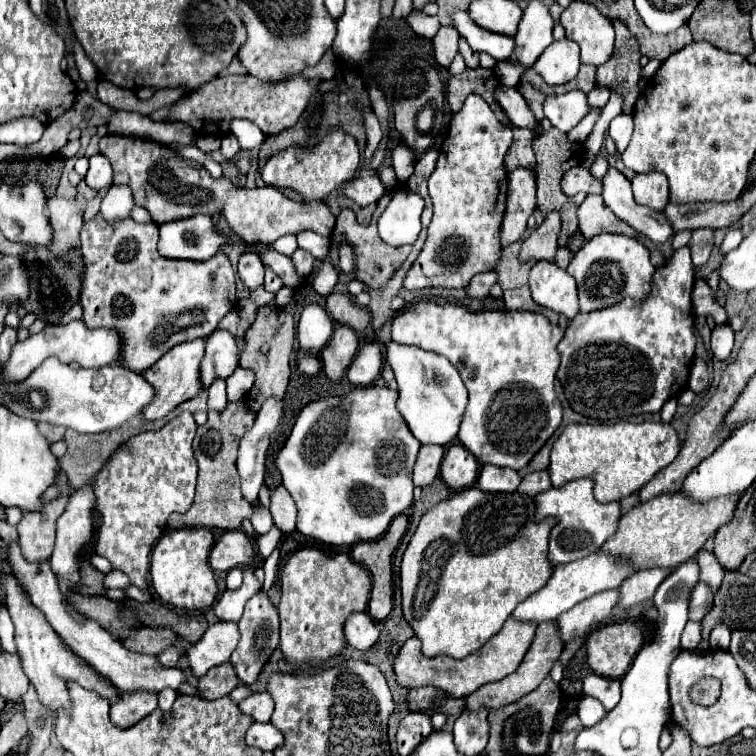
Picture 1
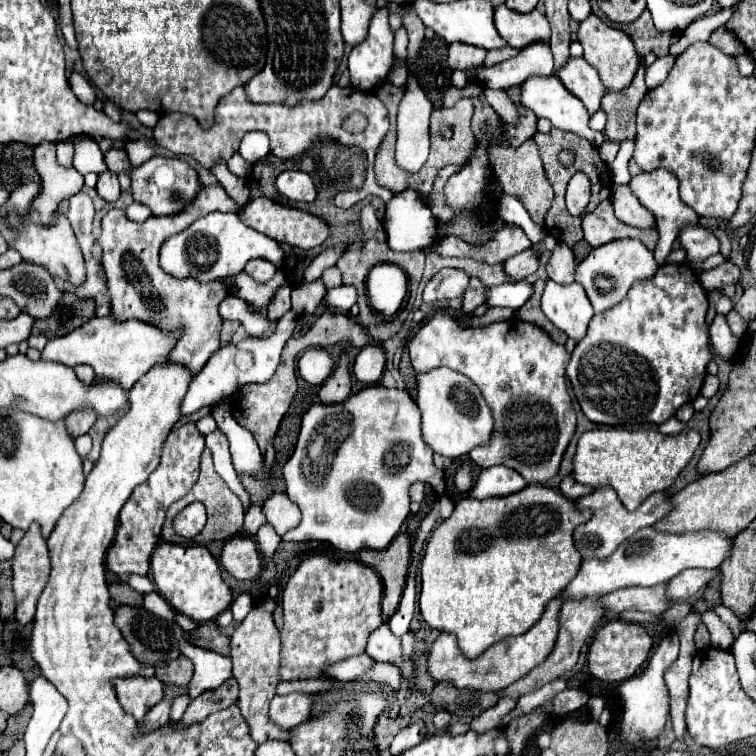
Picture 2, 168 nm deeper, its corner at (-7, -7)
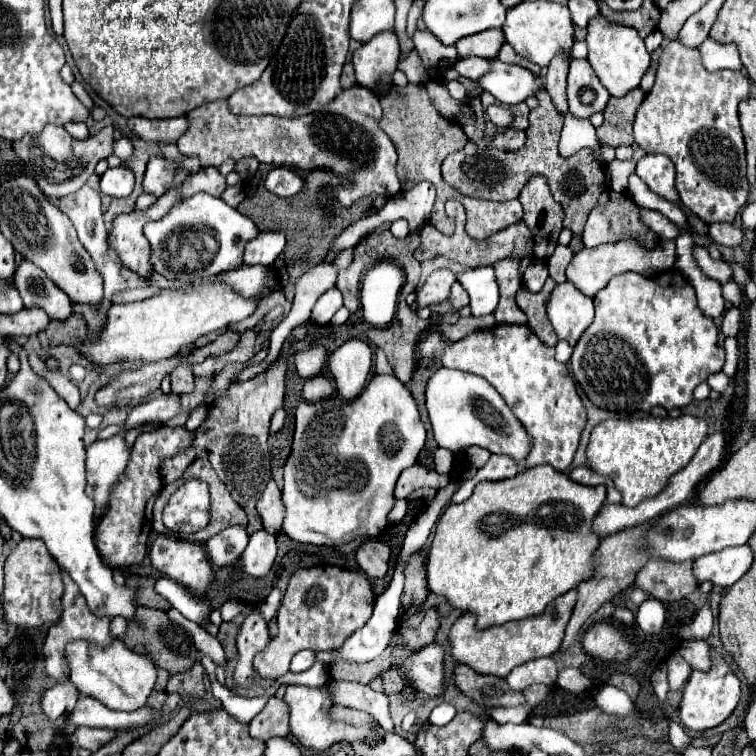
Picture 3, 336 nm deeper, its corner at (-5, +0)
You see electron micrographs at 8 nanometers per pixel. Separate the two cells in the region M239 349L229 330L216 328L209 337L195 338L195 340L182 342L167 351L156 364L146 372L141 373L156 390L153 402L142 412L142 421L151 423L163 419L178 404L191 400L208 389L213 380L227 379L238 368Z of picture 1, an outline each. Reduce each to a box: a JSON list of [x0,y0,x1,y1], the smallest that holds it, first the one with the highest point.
[[202,328,239,389],[141,337,207,423]]

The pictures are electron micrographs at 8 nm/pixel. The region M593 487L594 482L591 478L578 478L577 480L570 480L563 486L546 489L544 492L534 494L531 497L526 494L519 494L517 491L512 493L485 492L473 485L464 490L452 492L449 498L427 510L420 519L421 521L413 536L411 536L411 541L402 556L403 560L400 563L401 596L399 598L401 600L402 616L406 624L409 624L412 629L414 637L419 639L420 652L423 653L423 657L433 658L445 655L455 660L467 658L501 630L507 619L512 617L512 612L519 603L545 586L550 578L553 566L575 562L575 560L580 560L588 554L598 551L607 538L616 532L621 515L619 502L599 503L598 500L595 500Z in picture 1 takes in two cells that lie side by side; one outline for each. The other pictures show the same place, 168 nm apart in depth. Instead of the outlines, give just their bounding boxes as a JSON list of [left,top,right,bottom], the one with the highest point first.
[[532,478,621,565],[401,485,556,660]]

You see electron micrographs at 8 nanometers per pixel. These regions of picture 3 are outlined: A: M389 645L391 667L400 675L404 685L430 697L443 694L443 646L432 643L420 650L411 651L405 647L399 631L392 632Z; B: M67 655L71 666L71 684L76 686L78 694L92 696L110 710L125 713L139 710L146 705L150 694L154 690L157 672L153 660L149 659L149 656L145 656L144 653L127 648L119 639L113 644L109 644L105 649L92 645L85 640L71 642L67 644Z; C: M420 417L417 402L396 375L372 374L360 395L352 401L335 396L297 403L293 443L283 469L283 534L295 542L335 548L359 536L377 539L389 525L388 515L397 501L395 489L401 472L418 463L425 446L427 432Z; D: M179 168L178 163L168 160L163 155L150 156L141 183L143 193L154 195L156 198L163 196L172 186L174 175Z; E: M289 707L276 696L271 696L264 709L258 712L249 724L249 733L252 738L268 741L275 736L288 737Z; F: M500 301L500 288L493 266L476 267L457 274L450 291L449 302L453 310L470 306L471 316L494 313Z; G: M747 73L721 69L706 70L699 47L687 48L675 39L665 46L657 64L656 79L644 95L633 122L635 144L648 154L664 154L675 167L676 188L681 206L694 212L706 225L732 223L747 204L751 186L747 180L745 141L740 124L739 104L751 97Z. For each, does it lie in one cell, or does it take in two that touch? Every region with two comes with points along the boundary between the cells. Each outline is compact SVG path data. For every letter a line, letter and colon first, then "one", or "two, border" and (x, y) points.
A: one
B: one
C: one
D: one
E: one
F: two, border (456, 281), (468, 295), (469, 304)
G: one

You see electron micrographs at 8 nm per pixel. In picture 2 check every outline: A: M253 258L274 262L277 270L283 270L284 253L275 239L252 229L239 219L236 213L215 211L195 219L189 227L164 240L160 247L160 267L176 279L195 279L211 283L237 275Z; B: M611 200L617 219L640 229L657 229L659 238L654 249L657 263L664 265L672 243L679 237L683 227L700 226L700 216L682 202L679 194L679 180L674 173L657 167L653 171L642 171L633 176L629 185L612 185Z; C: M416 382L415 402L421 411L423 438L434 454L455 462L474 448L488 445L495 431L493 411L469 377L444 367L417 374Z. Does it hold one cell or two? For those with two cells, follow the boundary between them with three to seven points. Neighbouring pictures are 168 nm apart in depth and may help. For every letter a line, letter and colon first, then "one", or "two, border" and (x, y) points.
A: one
B: two, border (629, 185), (631, 192), (653, 215), (656, 227)
C: one

